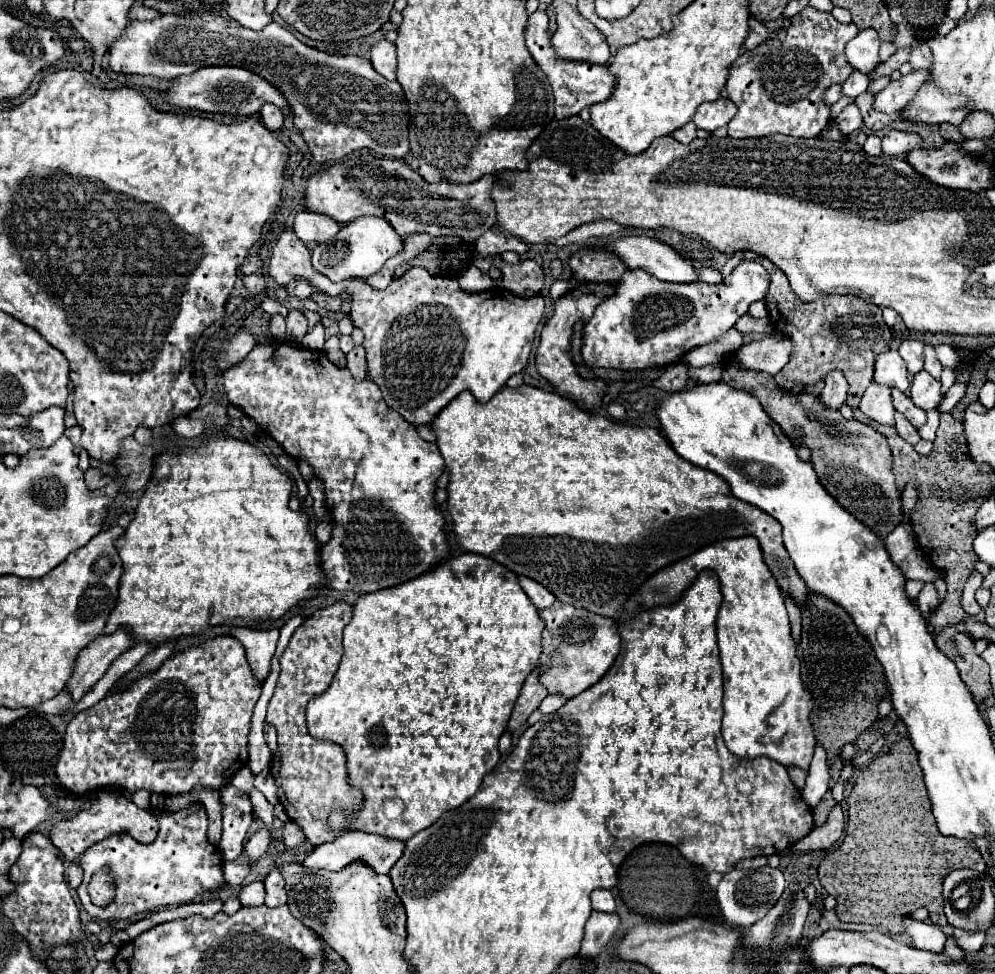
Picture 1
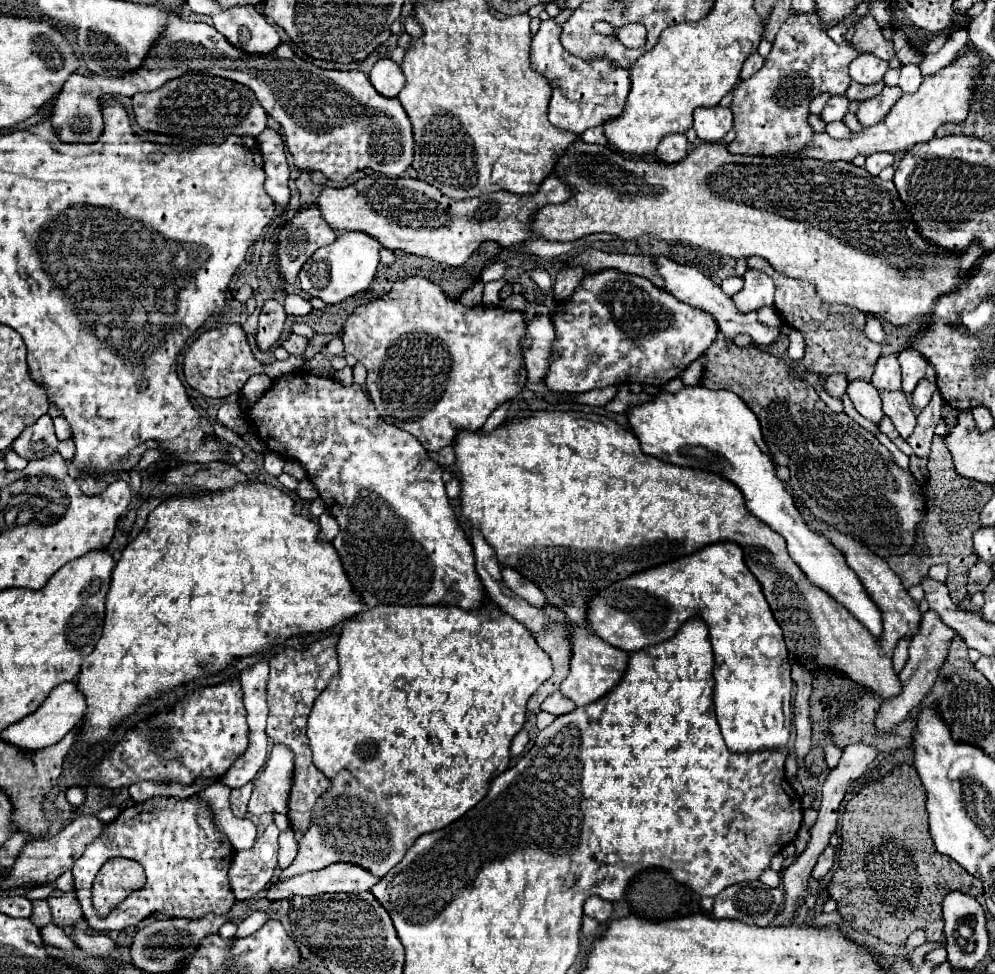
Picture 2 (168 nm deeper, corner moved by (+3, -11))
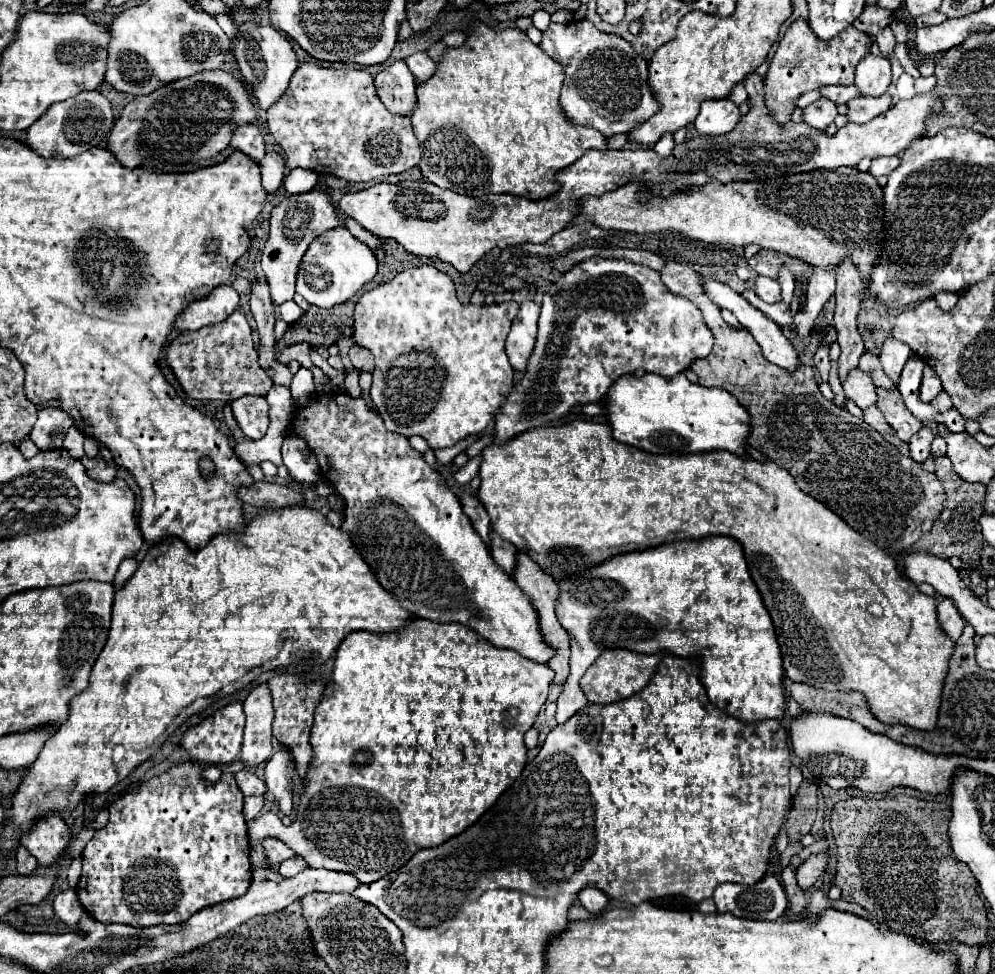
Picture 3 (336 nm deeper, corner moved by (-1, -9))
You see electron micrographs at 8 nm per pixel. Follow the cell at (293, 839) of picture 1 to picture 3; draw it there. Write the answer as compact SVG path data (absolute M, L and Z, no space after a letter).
M294 856L294 858L288 858L288 860L280 862L278 872L280 872L280 876L290 878L290 876L296 876L296 874L298 874L300 870L304 870L304 868L306 868L306 862L304 862L300 856Z

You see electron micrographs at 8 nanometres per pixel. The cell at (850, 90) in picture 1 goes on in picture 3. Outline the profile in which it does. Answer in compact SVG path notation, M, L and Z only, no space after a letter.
M820 98L804 110L804 122L808 122L810 126L814 126L818 130L826 130L828 124L834 122L836 116L838 116L838 108L828 98Z

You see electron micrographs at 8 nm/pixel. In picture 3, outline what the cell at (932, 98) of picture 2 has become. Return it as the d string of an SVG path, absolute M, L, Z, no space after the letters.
M756 72L748 74L744 78L744 88L748 92L750 100L750 112L738 122L738 126L724 134L724 136L698 136L698 138L688 138L682 144L674 148L672 158L660 158L654 150L588 150L580 160L576 160L572 166L560 170L556 174L556 180L560 182L558 192L554 192L548 198L542 200L528 200L522 196L512 196L512 194L486 194L480 198L472 196L462 196L452 190L442 190L436 184L430 184L426 180L404 180L400 184L388 184L380 182L374 184L366 190L360 192L350 192L344 194L338 202L338 210L350 218L354 218L360 226L364 226L368 232L376 234L378 238L384 240L396 240L398 244L404 246L406 252L418 254L418 256L428 256L428 258L440 258L442 262L452 264L458 272L468 272L474 262L478 262L486 252L492 248L508 248L516 246L522 242L546 242L550 236L560 232L574 216L576 216L576 202L584 194L604 194L606 190L614 190L616 186L626 184L628 180L644 180L650 188L652 194L668 194L670 190L684 190L684 186L690 188L690 184L704 184L708 178L718 178L720 182L728 180L754 180L754 178L770 178L770 176L782 176L782 174L794 174L794 172L808 172L816 168L838 168L838 166L856 166L862 158L878 158L878 156L894 156L906 150L916 138L920 138L926 130L926 120L934 118L940 114L944 108L944 100L938 94L938 88L934 86L930 92L916 94L910 100L900 100L896 102L888 112L880 114L878 118L866 122L866 124L846 124L844 128L838 128L836 134L828 136L822 130L816 130L808 124L796 124L788 122L780 126L768 116L768 110L764 108L764 98L762 98L762 76Z

